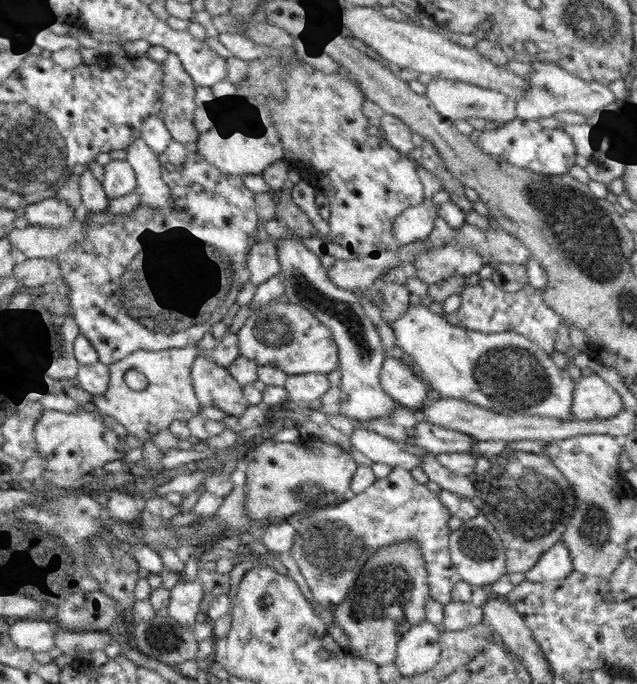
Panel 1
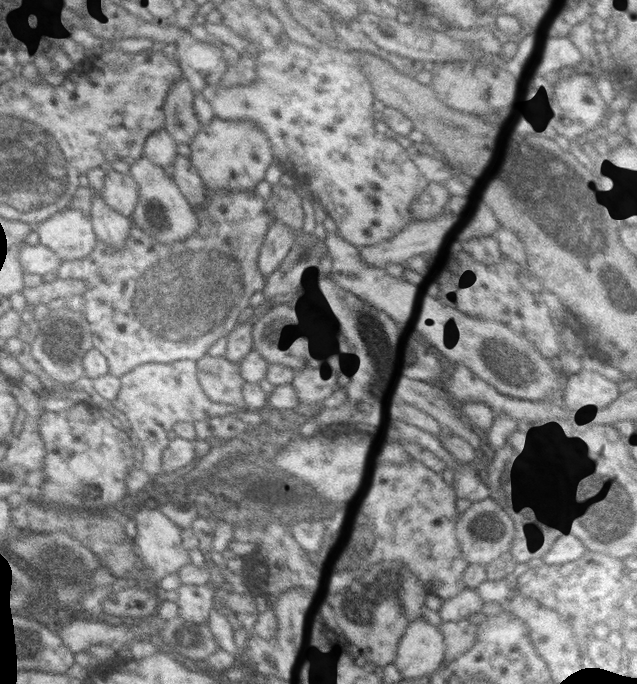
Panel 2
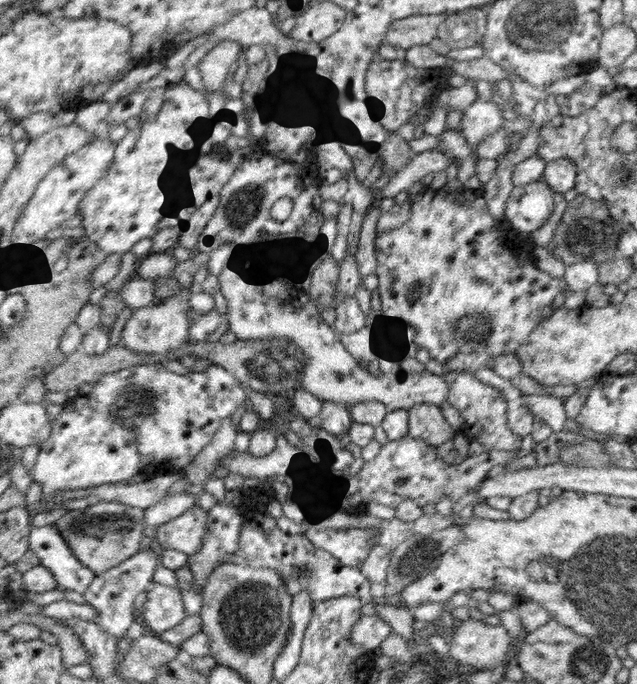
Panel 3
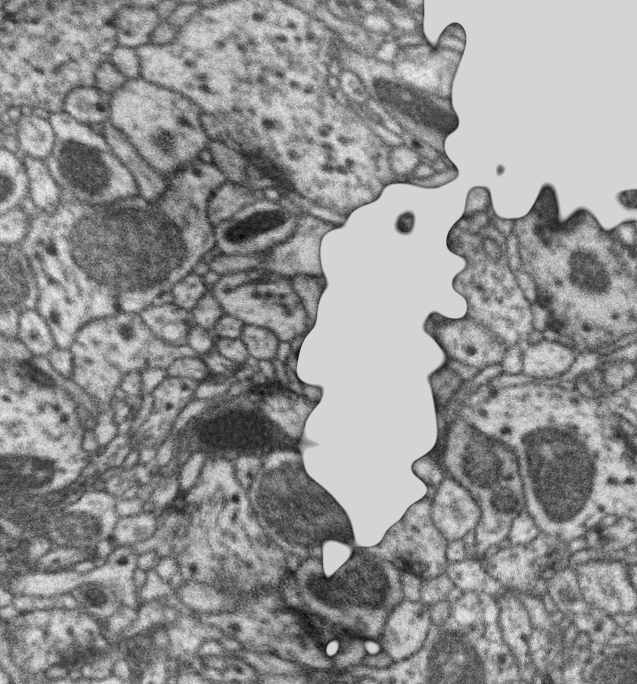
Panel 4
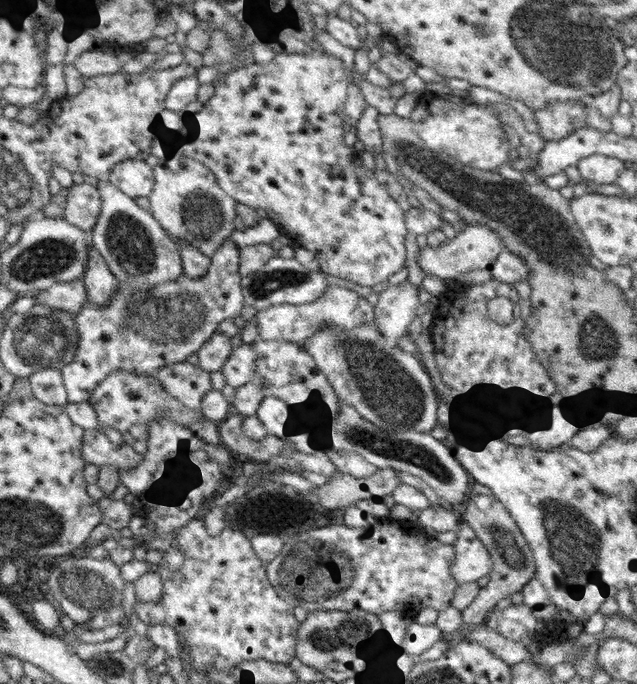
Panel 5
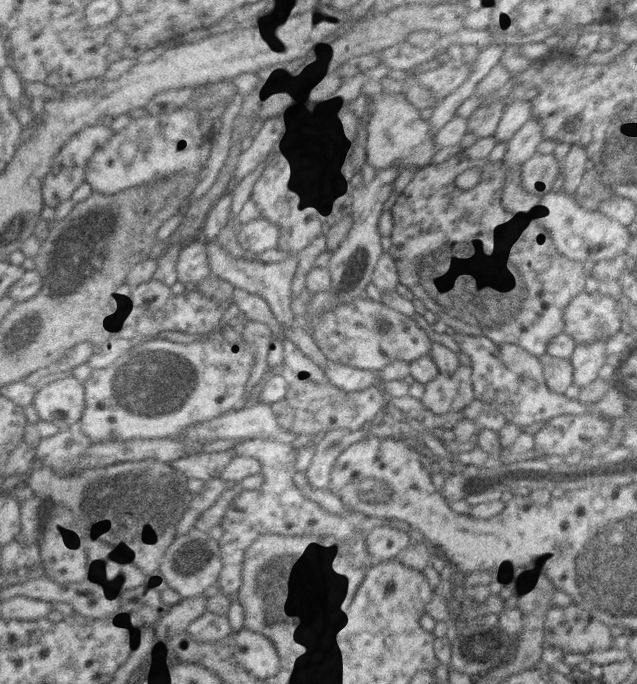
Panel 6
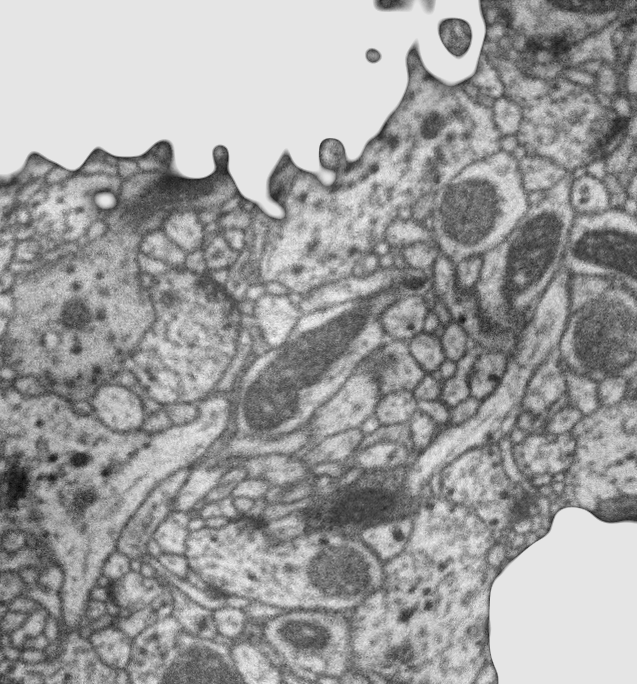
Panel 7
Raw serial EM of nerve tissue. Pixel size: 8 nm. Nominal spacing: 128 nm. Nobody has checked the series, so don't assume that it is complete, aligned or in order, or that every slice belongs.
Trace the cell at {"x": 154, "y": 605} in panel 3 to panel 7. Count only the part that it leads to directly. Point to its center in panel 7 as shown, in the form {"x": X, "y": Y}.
{"x": 170, "y": 535}

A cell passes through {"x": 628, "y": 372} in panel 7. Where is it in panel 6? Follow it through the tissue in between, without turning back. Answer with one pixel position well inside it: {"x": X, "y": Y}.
{"x": 587, "y": 357}

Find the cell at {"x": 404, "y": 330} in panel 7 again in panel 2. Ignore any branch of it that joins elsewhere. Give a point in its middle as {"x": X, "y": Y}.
{"x": 497, "y": 355}

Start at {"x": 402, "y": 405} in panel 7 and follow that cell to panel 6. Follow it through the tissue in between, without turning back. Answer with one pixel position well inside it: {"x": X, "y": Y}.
{"x": 346, "y": 379}

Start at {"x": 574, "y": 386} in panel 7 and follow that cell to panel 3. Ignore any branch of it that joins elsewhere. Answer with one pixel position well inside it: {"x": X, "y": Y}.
{"x": 471, "y": 294}

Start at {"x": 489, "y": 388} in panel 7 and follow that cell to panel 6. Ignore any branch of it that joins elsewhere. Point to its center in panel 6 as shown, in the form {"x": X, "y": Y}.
{"x": 448, "y": 392}

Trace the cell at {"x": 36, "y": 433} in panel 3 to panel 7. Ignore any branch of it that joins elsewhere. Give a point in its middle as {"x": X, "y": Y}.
{"x": 120, "y": 408}

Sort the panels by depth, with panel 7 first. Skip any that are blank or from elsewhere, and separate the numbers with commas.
7, 5, 4, 2, 1, 6, 3

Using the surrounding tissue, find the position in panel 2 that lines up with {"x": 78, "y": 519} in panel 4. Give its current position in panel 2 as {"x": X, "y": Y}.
{"x": 139, "y": 553}

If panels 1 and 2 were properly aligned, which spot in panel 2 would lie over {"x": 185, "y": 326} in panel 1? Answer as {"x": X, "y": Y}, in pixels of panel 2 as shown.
{"x": 194, "y": 334}

